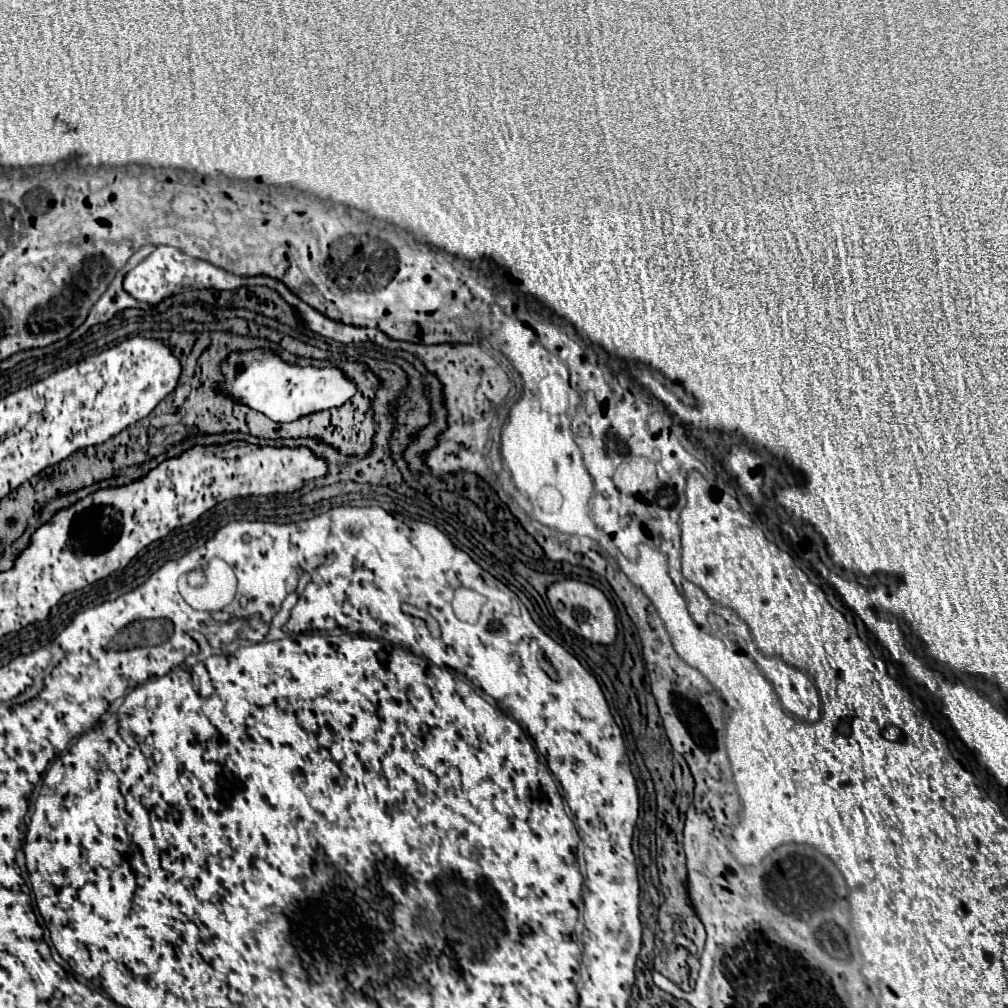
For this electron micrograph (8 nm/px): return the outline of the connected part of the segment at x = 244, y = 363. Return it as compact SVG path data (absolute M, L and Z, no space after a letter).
M251 349L251 351L231 351L221 363L223 381L217 387L217 393L231 397L237 405L247 405L253 411L263 413L275 423L291 423L303 415L341 407L355 393L355 383L337 367L301 367L285 363L277 353L269 349Z

